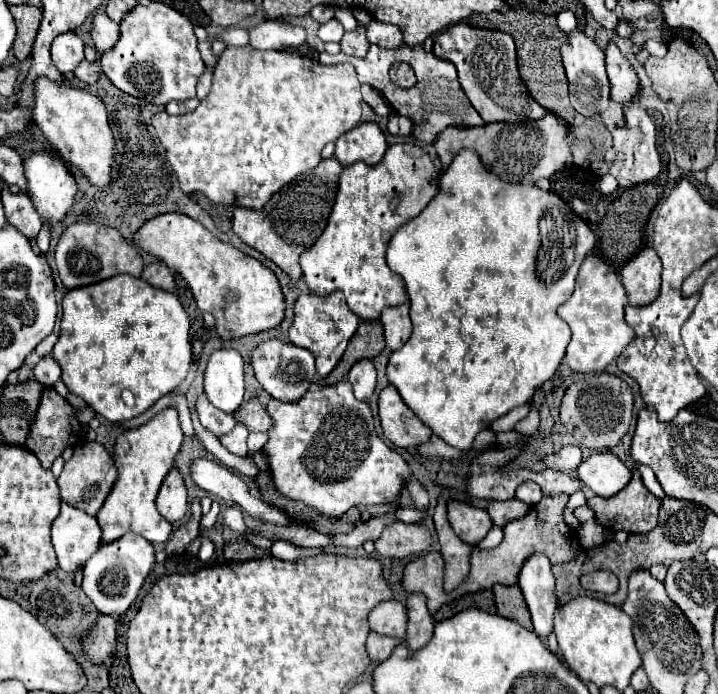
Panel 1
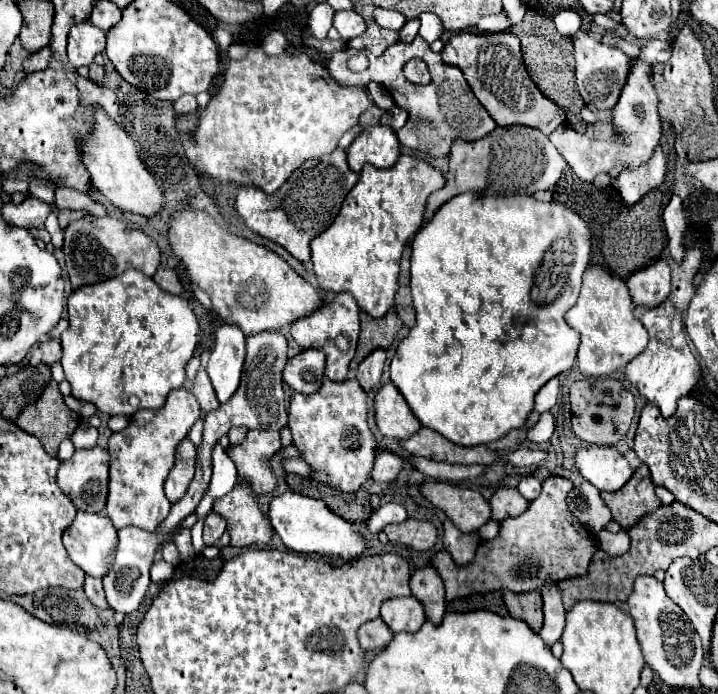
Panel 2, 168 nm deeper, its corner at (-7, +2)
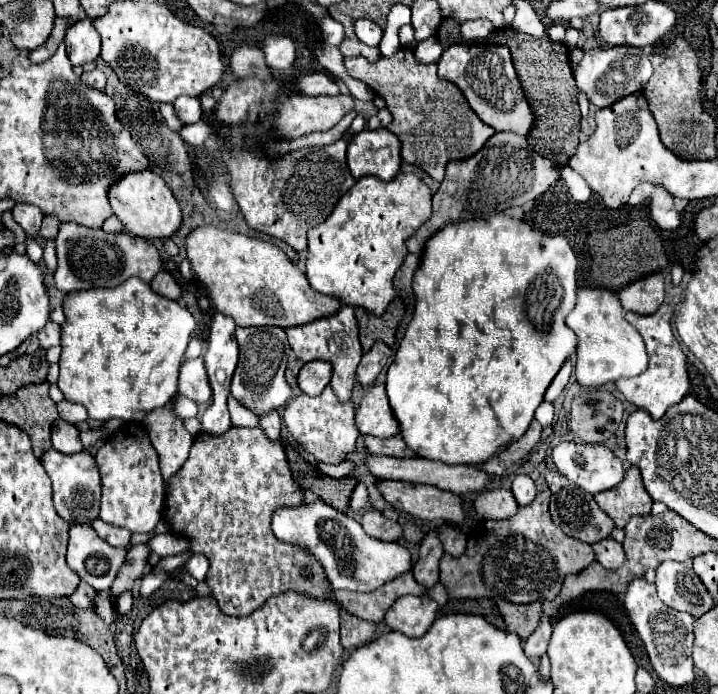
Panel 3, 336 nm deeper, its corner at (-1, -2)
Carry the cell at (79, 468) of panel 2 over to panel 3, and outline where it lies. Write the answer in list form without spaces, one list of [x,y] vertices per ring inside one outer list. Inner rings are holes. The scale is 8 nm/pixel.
[[[48,449],[46,455],[42,455],[42,465],[48,477],[52,479],[56,513],[70,525],[92,523],[98,517],[98,503],[100,503],[100,473],[94,457],[88,451],[64,455],[56,449]]]

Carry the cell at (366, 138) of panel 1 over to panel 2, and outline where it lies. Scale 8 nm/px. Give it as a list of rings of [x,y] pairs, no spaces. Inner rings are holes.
[[[384,125],[366,127],[346,151],[348,165],[356,173],[360,173],[364,163],[370,163],[378,169],[392,167],[400,155],[398,147],[400,143],[396,139],[396,133],[390,127],[384,127]]]

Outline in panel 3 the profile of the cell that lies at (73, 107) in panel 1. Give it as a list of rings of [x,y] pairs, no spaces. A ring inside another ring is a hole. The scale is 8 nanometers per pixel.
[[[142,171],[122,177],[110,189],[110,205],[114,215],[124,223],[126,231],[142,239],[170,239],[182,225],[182,209],[170,187],[158,173]]]

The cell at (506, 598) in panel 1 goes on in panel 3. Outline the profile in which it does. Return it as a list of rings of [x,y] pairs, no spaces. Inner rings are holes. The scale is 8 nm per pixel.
[[[496,599],[500,615],[504,617],[506,629],[516,633],[522,641],[526,641],[540,623],[542,617],[542,603],[528,603],[528,605],[514,605],[506,603],[504,599]]]

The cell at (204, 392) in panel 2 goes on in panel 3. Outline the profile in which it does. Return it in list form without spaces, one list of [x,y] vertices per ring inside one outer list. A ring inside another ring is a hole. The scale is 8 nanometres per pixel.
[[[202,357],[184,359],[184,363],[180,365],[178,393],[194,399],[196,403],[206,403],[212,399],[212,387]]]

